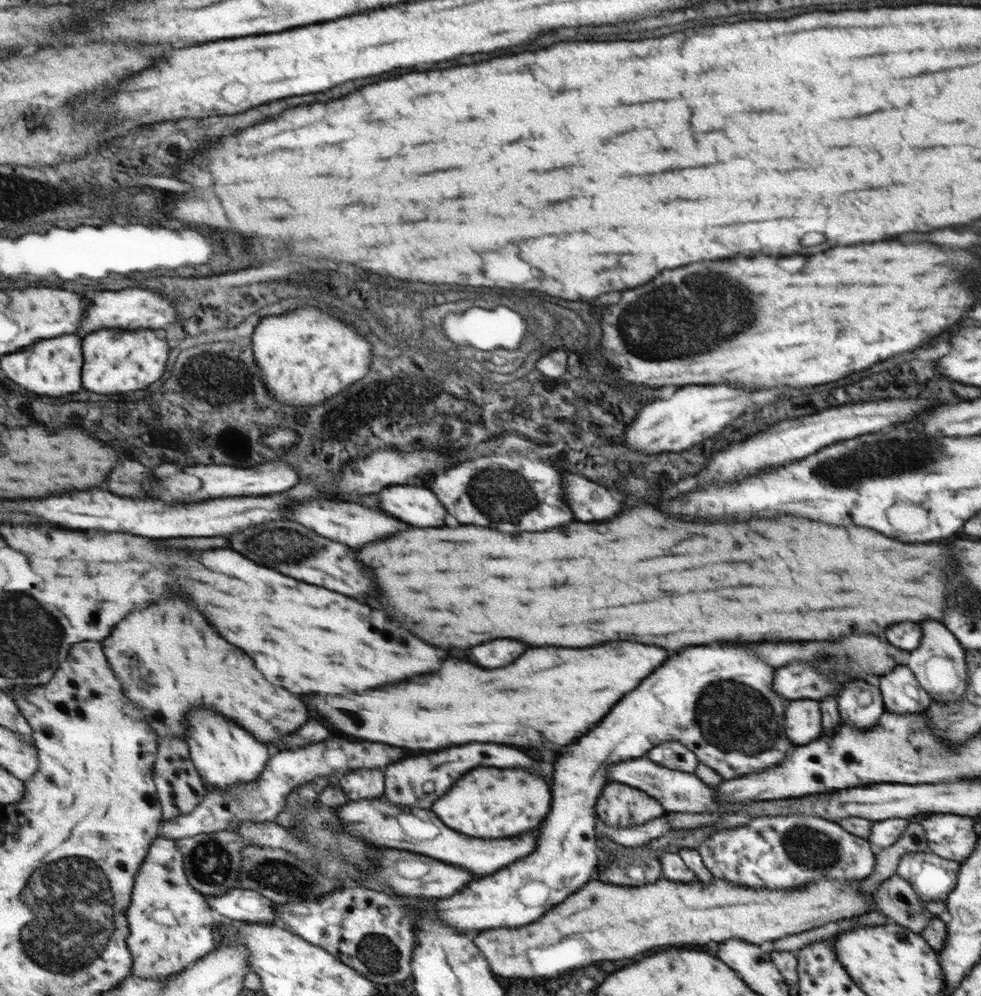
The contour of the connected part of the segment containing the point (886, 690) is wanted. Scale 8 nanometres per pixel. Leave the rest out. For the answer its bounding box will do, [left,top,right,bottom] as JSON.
[876,664,931,714]

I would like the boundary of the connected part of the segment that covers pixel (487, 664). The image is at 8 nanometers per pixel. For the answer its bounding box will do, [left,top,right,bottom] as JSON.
[471,640,525,668]

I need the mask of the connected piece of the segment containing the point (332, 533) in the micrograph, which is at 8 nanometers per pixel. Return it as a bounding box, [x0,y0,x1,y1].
[291,500,405,548]

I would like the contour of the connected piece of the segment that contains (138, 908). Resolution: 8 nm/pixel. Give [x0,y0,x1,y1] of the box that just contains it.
[128,835,219,980]

